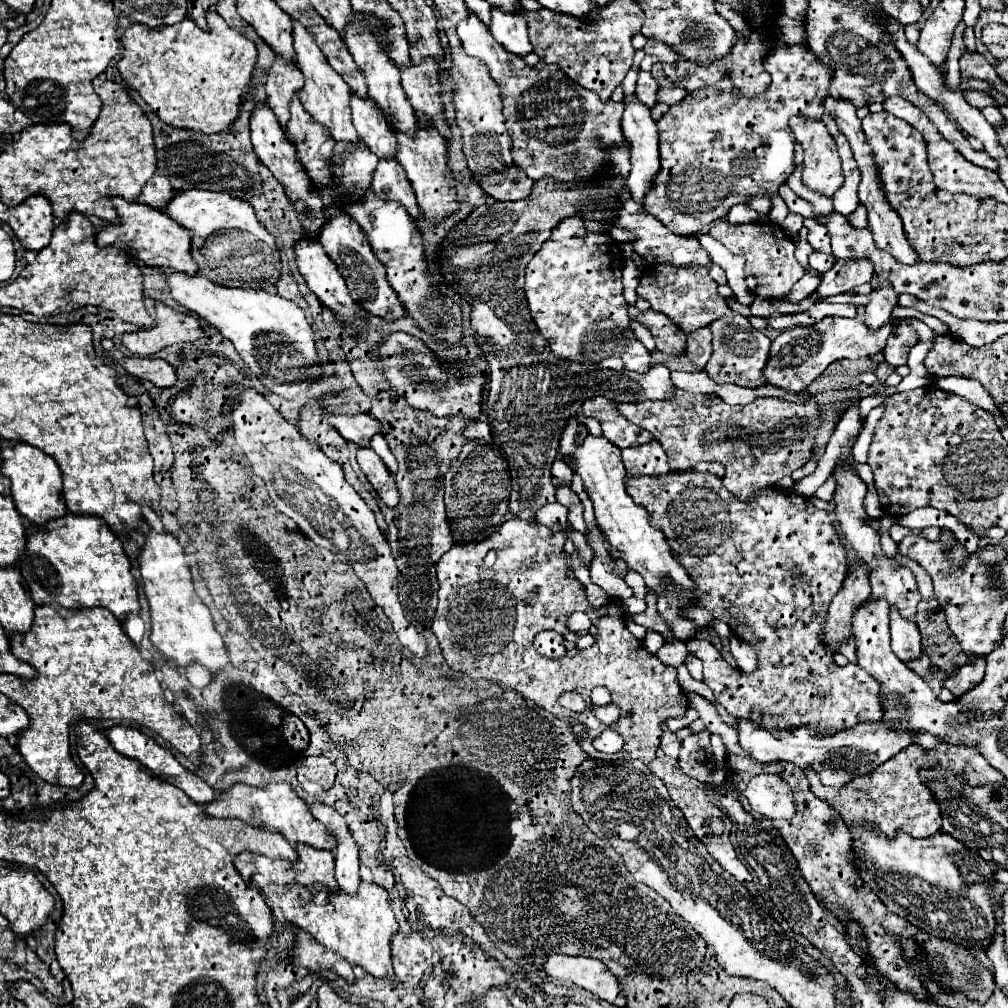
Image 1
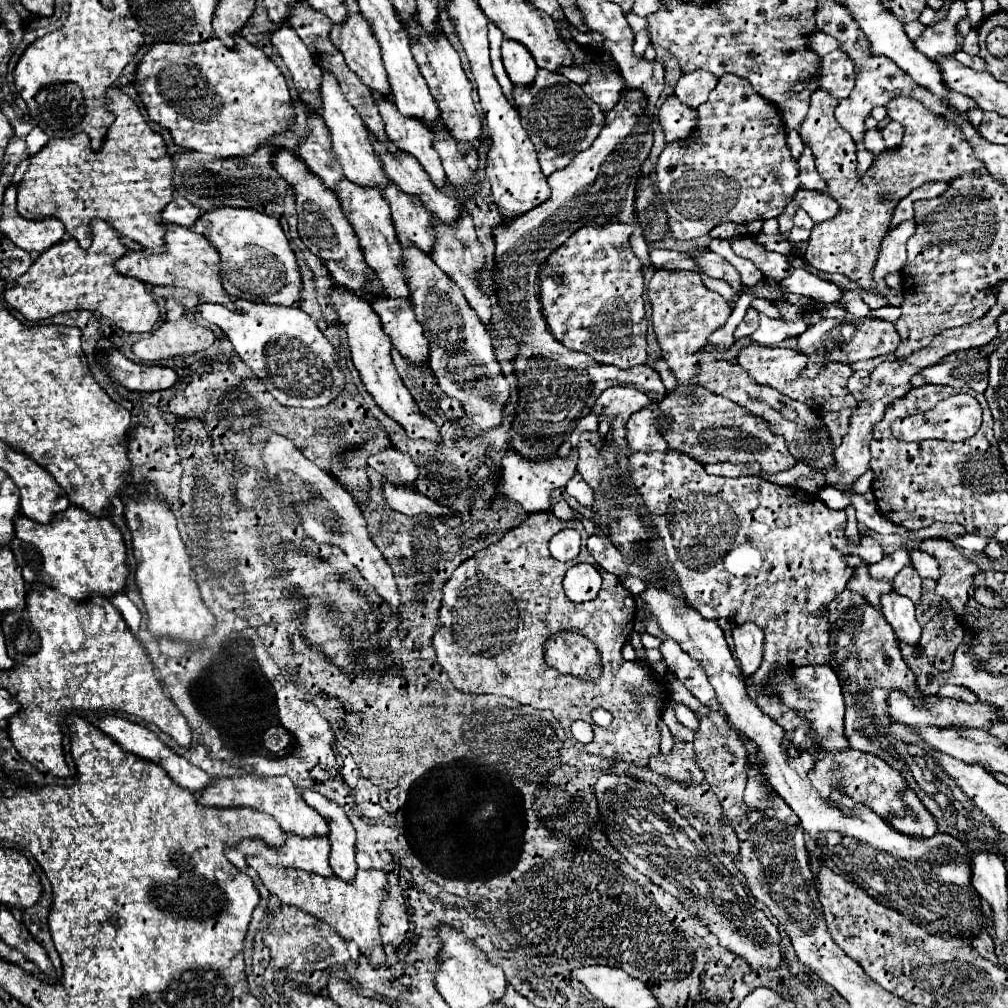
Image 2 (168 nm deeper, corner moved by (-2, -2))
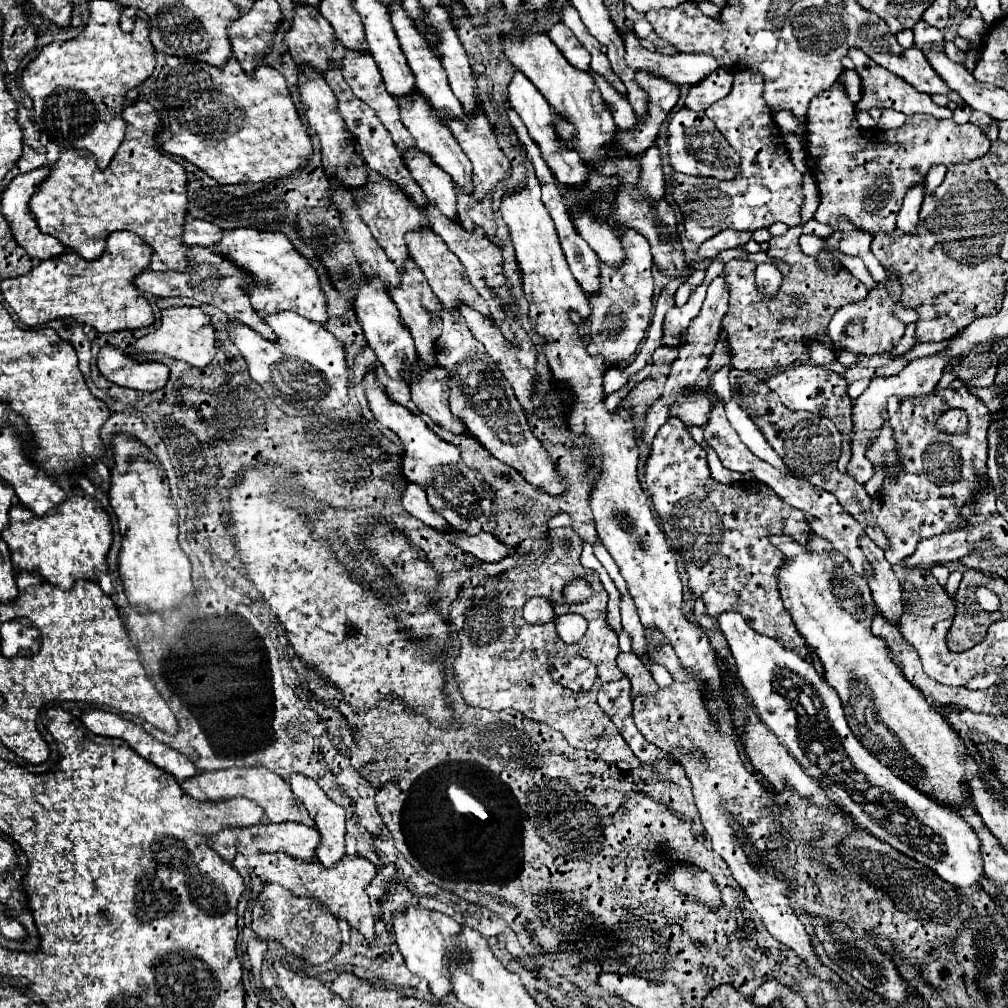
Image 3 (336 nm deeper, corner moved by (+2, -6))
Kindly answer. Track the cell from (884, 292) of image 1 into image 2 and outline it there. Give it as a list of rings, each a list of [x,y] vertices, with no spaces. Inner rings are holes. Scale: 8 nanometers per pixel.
[[[914,219],[904,221],[900,225],[896,225],[892,231],[886,233],[886,237],[880,243],[880,255],[874,263],[872,269],[872,281],[876,283],[876,293],[882,295],[888,289],[886,283],[886,275],[896,273],[904,267],[906,263],[906,241],[908,237],[914,233]]]

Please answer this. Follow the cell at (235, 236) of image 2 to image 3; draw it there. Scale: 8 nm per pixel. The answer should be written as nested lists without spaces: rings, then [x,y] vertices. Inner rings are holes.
[[[256,229],[224,231],[222,241],[216,247],[220,255],[248,271],[256,279],[256,287],[250,291],[250,301],[258,313],[294,311],[318,325],[324,325],[330,315],[326,307],[326,295],[322,291],[316,269],[302,257],[284,233],[262,233]]]

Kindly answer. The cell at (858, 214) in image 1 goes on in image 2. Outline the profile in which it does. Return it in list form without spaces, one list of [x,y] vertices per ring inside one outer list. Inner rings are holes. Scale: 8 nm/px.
[[[814,91],[810,95],[808,115],[798,131],[802,141],[814,153],[816,171],[830,187],[830,195],[840,203],[840,211],[834,219],[814,225],[804,259],[808,261],[810,267],[818,271],[842,273],[860,283],[864,289],[874,291],[870,271],[876,261],[880,241],[886,235],[896,203],[922,183],[928,181],[950,183],[960,175],[984,171],[984,165],[974,157],[972,147],[966,143],[956,123],[930,113],[916,99],[900,95],[890,101],[890,119],[904,125],[906,131],[904,143],[896,151],[886,151],[884,155],[880,155],[874,167],[866,171],[864,177],[858,177],[856,147],[850,133],[844,131],[834,119],[836,105],[838,101],[834,101],[828,93]],[[884,195],[890,199],[888,203],[880,201],[880,197]]]

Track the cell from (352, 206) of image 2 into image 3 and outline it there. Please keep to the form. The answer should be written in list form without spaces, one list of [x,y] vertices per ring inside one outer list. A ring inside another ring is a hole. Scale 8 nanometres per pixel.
[[[408,259],[406,271],[402,271],[400,275],[402,275],[402,285],[390,291],[390,299],[396,303],[406,327],[410,329],[410,333],[414,337],[420,361],[428,363],[428,367],[434,367],[434,365],[438,365],[434,343],[436,343],[436,337],[440,337],[440,315],[436,315],[436,311],[440,311],[440,301],[436,299],[424,273],[416,267],[416,263],[412,259]]]

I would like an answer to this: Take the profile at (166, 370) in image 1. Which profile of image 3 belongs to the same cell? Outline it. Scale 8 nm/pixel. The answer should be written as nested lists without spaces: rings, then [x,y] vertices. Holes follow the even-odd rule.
[[[102,347],[98,355],[100,373],[120,385],[138,391],[162,389],[170,377],[170,369],[156,361],[136,361],[118,347]]]

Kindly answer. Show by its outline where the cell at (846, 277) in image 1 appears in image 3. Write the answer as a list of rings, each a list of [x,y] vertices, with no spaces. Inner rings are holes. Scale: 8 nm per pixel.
[[[932,167],[932,171],[926,175],[926,187],[928,191],[926,193],[932,193],[942,181],[944,181],[944,173],[946,173],[946,167]]]

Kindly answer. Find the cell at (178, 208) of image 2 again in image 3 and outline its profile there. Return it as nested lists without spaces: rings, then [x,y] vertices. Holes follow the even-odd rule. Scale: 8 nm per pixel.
[[[186,219],[186,231],[184,231],[184,243],[186,245],[204,245],[214,247],[222,237],[222,229],[214,223],[202,221],[202,219]]]

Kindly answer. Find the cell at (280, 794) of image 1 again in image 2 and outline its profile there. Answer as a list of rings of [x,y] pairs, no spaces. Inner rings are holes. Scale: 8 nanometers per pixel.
[[[244,775],[244,777],[228,777],[228,779],[216,779],[210,787],[196,793],[196,799],[200,805],[206,807],[248,807],[254,811],[264,811],[272,815],[284,833],[316,837],[316,835],[328,835],[328,823],[326,819],[316,813],[304,799],[302,793],[294,787],[290,777],[256,777],[256,775]]]

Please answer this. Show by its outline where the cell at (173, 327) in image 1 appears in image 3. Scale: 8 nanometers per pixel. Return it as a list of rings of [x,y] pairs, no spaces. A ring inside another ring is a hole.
[[[168,307],[162,311],[160,327],[154,333],[148,333],[136,341],[136,347],[144,355],[162,353],[172,359],[186,361],[194,367],[204,369],[216,355],[216,335],[212,327],[210,315],[206,315],[200,307]]]

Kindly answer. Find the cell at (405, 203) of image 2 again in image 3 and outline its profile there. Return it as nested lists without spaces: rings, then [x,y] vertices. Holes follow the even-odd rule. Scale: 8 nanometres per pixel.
[[[422,227],[420,231],[410,231],[410,233],[406,233],[406,241],[408,241],[408,249],[410,249],[412,259],[416,261],[416,265],[426,275],[432,291],[438,295],[438,299],[440,299],[442,305],[446,305],[450,311],[456,311],[456,309],[460,309],[460,303],[464,303],[464,305],[468,305],[468,307],[472,307],[472,309],[488,315],[488,319],[492,319],[488,303],[472,287],[470,279],[464,273],[464,265],[458,261],[458,257],[446,247],[446,243],[434,231],[430,231],[428,227]]]

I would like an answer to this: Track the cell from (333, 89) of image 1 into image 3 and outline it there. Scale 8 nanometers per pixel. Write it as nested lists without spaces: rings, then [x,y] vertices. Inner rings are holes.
[[[366,167],[366,171],[368,171],[368,183],[354,191],[354,199],[358,203],[360,217],[370,227],[374,239],[386,251],[388,259],[392,259],[398,267],[404,267],[404,263],[410,257],[408,245],[404,243],[404,235],[408,231],[416,231],[416,227],[422,227],[422,215],[394,183],[388,183],[386,179],[382,179],[374,171],[370,171],[368,167]]]

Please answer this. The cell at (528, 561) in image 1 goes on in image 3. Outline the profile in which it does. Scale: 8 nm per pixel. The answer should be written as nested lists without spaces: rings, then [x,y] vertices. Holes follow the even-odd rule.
[[[570,527],[552,529],[550,553],[544,553],[534,565],[520,563],[516,571],[510,571],[502,577],[472,577],[472,585],[462,589],[460,597],[450,605],[450,623],[456,627],[458,639],[462,643],[460,655],[454,661],[454,673],[460,693],[468,705],[484,707],[490,711],[516,709],[528,719],[542,721],[560,731],[572,747],[594,751],[606,763],[626,761],[636,767],[640,761],[636,759],[616,725],[596,703],[600,685],[606,681],[618,681],[624,677],[624,673],[616,665],[616,657],[620,653],[618,635],[606,623],[608,593],[604,591],[597,573],[580,565],[580,553],[582,539]],[[564,541],[570,541],[570,547],[566,547]],[[578,578],[588,581],[594,593],[588,601],[578,605],[578,615],[588,621],[588,631],[578,643],[564,643],[554,623],[532,625],[524,621],[522,609],[530,601],[530,597],[550,599],[554,603],[556,615],[574,613],[574,607],[562,601],[562,587]],[[574,655],[590,659],[598,669],[598,679],[588,693],[572,693],[550,677],[550,657]]]

